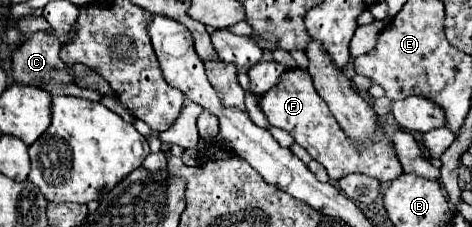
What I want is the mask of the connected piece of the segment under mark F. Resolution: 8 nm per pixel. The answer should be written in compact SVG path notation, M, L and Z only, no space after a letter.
M303 69L285 71L281 75L281 81L271 89L271 93L265 93L259 97L259 105L273 127L289 131L295 137L295 141L303 149L307 149L315 161L319 161L325 167L329 179L337 181L351 173L363 173L385 183L385 181L393 181L397 175L403 173L401 163L395 155L395 149L383 125L377 123L377 133L373 133L373 141L369 141L369 149L357 149L357 145L349 141L345 131L331 115L327 103L317 95L309 73Z

